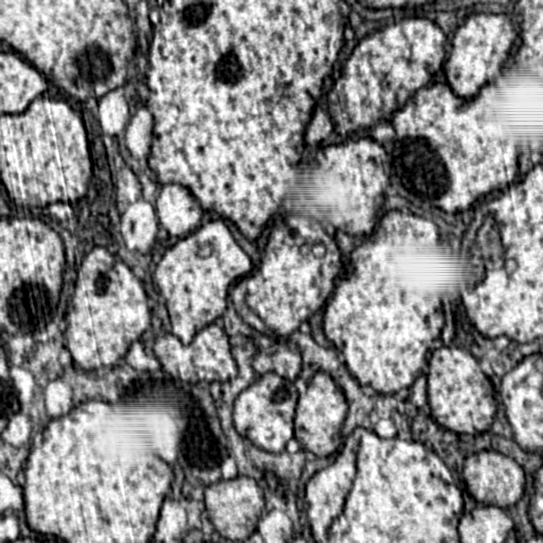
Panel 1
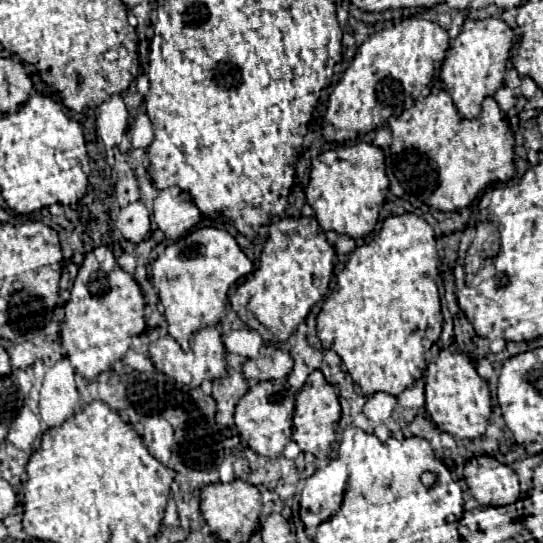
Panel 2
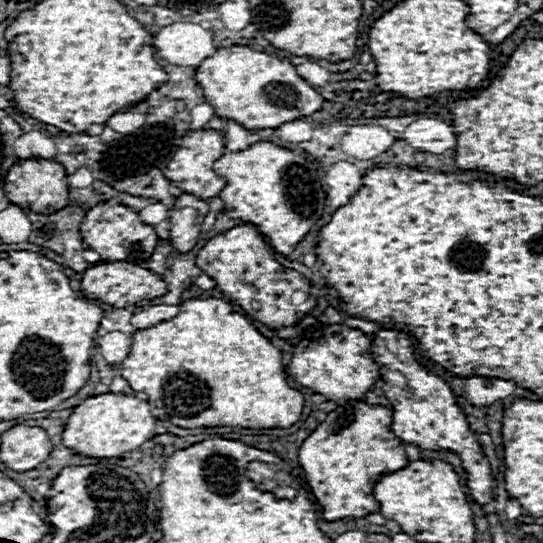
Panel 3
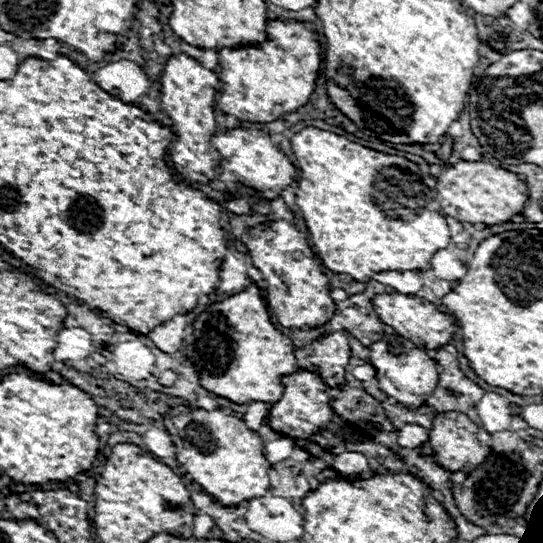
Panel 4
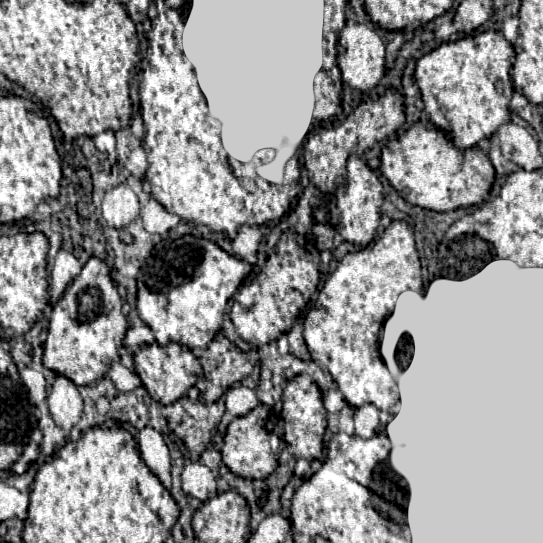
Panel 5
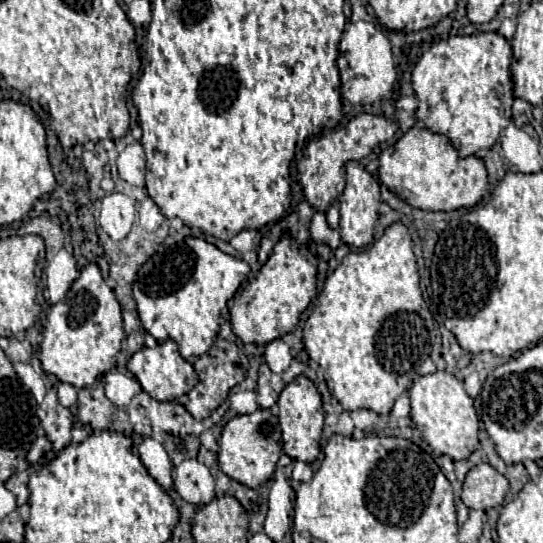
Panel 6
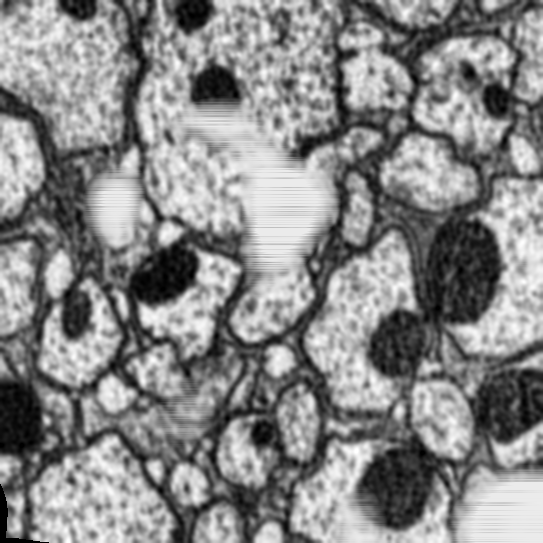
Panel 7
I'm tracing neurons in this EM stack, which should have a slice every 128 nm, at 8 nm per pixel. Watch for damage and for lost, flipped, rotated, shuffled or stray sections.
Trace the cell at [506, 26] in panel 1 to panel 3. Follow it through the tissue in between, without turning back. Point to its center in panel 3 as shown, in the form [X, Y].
[425, 497]

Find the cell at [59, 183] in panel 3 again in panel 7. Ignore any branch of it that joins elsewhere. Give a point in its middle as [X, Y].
[219, 536]

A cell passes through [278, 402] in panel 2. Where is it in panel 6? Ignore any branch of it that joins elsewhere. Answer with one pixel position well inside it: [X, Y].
[250, 449]

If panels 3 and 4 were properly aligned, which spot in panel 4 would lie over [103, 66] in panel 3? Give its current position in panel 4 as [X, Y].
[351, 524]

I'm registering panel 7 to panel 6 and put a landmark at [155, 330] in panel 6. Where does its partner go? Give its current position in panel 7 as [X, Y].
[155, 330]

